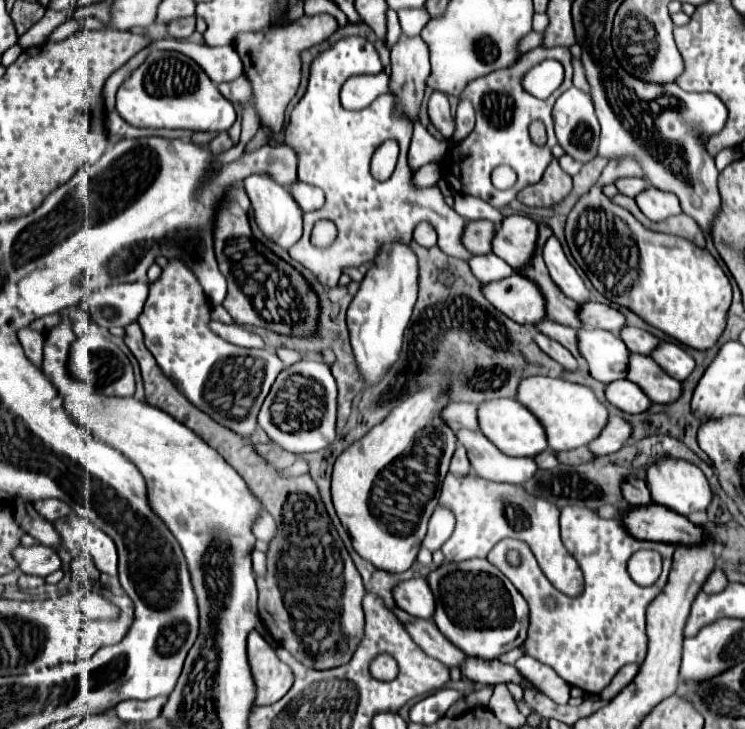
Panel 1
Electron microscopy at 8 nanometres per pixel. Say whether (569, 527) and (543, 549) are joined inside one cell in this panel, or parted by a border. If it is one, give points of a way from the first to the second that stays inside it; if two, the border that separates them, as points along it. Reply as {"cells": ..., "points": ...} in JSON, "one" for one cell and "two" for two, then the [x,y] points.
{"cells":"two","points":[[583,588],[584,579],[578,562],[566,550],[561,540],[559,525],[560,509]]}

